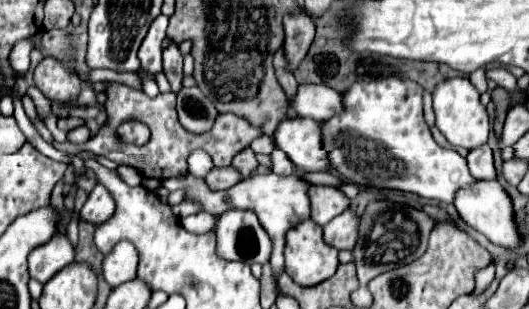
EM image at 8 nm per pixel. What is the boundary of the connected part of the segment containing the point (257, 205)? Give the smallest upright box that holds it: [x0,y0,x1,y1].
[163,174,311,286]

